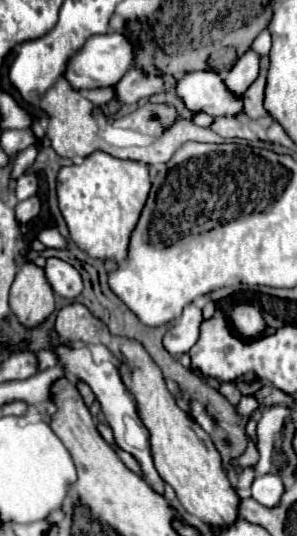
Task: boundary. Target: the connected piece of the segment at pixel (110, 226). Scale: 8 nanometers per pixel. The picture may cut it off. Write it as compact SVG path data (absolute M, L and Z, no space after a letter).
M94 151L78 165L66 165L58 171L58 203L68 223L72 241L96 259L126 259L126 245L138 221L138 213L150 191L148 165L122 161L104 151Z

